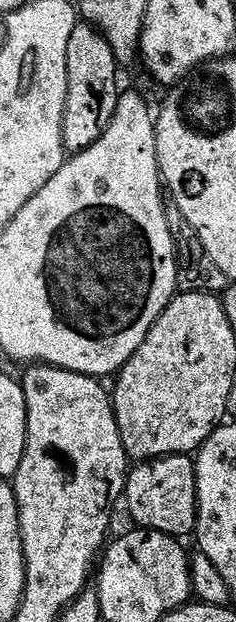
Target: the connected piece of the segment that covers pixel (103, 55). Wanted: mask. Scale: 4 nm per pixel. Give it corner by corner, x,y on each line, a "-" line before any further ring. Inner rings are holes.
79,25
70,36
68,49
68,96
64,102
62,126
65,132
72,133
75,127
88,127
92,119
107,121
111,119
118,90
116,91
116,71
118,64
110,45
101,32
91,25

